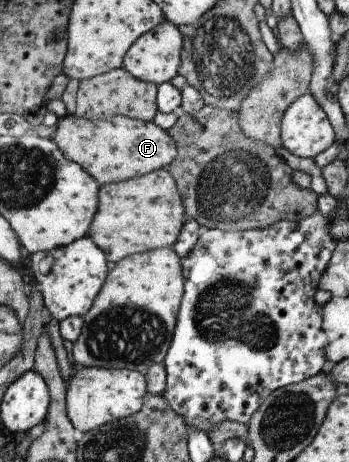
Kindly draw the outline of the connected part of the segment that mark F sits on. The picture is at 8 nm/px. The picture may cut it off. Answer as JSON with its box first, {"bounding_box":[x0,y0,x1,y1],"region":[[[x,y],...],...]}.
{"bounding_box":[52,114,175,185],"region":[[[65,114],[59,117],[52,134],[54,144],[63,157],[83,168],[99,185],[126,181],[150,171],[165,168],[175,159],[174,141],[166,130],[152,121],[127,116],[113,116],[103,120],[88,120]]]}

